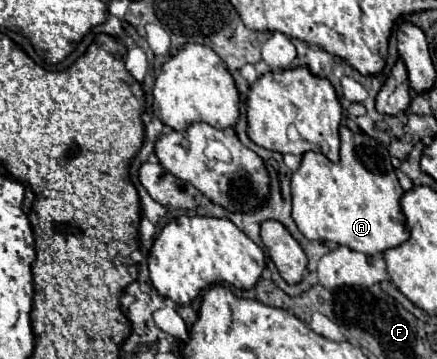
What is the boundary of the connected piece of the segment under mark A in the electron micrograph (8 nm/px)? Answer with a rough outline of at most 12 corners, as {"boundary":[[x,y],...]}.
{"boundary":[[341,126],[341,160],[291,180],[305,238],[365,256],[409,240],[383,144]]}

